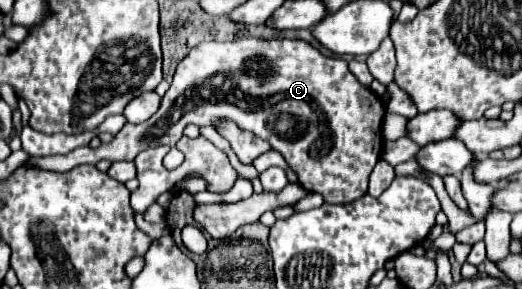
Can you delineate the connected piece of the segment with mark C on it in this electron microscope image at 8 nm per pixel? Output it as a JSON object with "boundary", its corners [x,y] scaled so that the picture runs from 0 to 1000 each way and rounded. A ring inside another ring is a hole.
{"boundary":[[[462,128],[439,149],[397,142],[366,170],[366,183],[339,225],[331,287],[316,322],[305,384],[278,426],[243,426],[213,495],[190,516],[151,509],[132,536],[102,543],[63,543],[52,571],[67,571],[94,592],[132,592],[148,571],[182,571],[193,550],[205,557],[255,557],[262,529],[282,509],[324,502],[331,509],[358,426],[374,433],[412,433],[420,412],[443,412],[462,446],[485,453],[492,474],[515,488],[515,502],[542,536],[550,571],[565,592],[573,640],[592,668],[619,675],[623,702],[672,702],[703,668],[703,626],[730,550],[734,467],[730,419],[738,370],[730,336],[722,336],[707,301],[692,301],[684,266],[665,239],[665,211],[653,197],[626,197],[600,156],[577,135],[489,135]]]}

